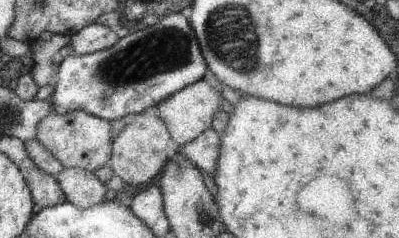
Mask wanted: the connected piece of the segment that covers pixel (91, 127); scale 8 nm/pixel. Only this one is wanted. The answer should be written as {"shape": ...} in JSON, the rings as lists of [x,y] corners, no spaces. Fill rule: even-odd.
{"shape":[[[53,110],[36,124],[36,140],[44,146],[63,167],[78,167],[88,172],[104,166],[110,160],[112,137],[110,121],[82,111],[56,114]]]}

